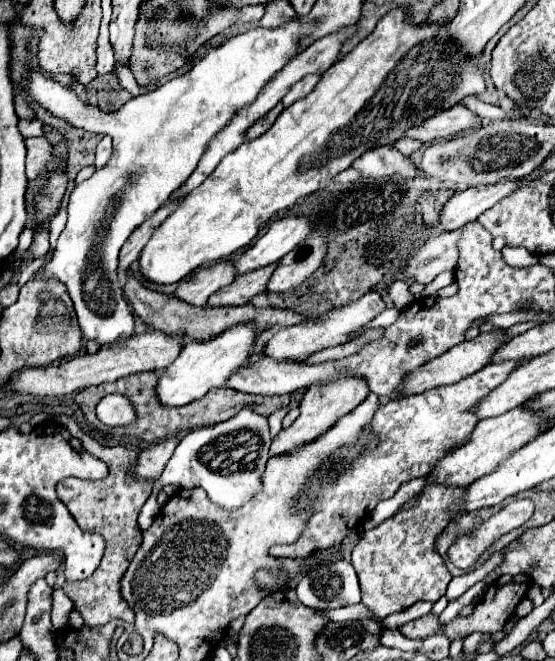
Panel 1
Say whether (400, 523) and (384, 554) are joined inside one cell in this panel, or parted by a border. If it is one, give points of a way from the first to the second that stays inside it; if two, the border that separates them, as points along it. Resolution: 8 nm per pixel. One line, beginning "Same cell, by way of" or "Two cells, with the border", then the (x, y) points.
Same cell, by way of (388, 539)

